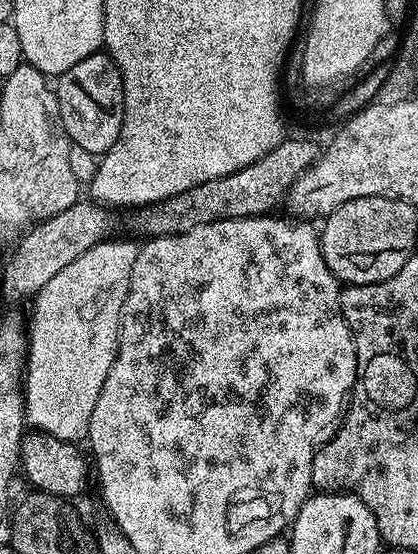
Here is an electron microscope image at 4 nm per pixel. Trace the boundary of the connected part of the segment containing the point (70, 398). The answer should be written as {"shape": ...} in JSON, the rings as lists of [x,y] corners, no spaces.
{"shape":[[[107,240],[97,242],[84,256],[72,260],[72,264],[65,266],[61,272],[56,272],[48,284],[39,294],[35,294],[32,299],[34,307],[28,314],[28,345],[25,347],[24,354],[24,422],[27,427],[35,431],[51,434],[56,440],[64,440],[75,444],[81,443],[90,433],[90,421],[92,420],[92,408],[96,408],[96,400],[100,396],[100,388],[104,388],[104,380],[108,380],[108,372],[114,363],[114,357],[118,351],[118,325],[120,324],[120,308],[124,308],[124,296],[128,296],[128,280],[132,276],[132,264],[136,264],[139,243],[135,242],[114,242]]]}

